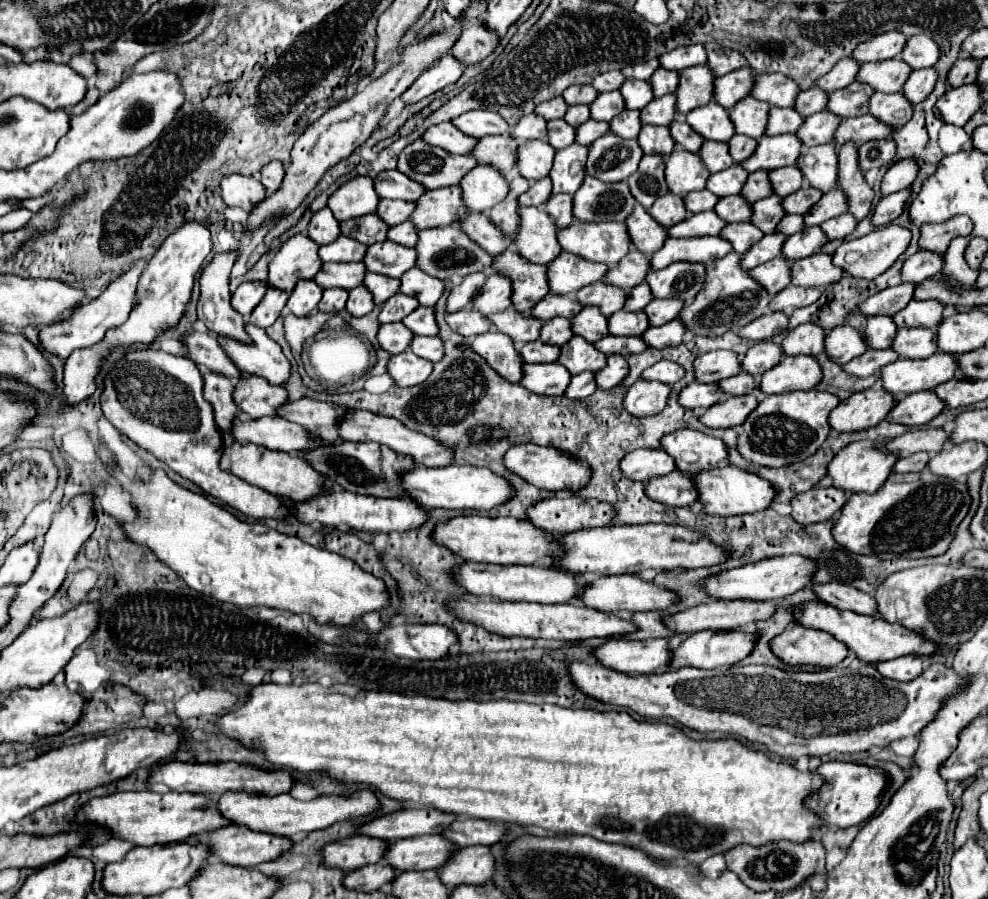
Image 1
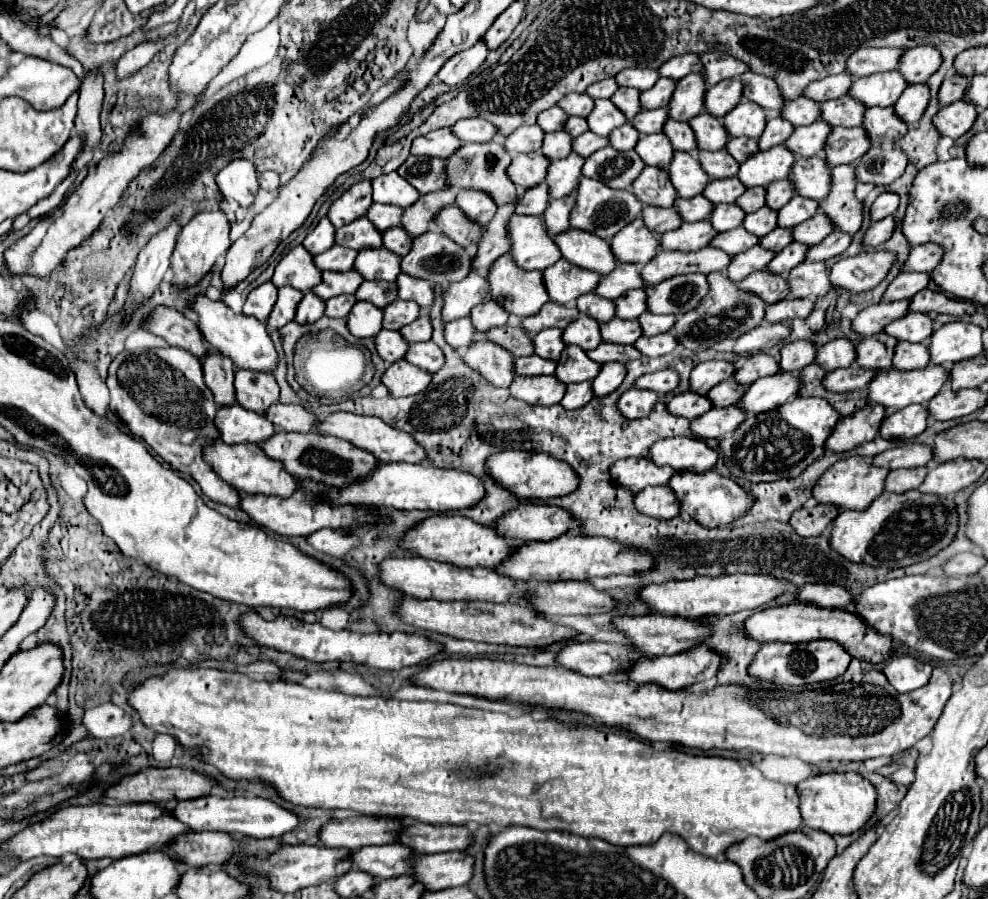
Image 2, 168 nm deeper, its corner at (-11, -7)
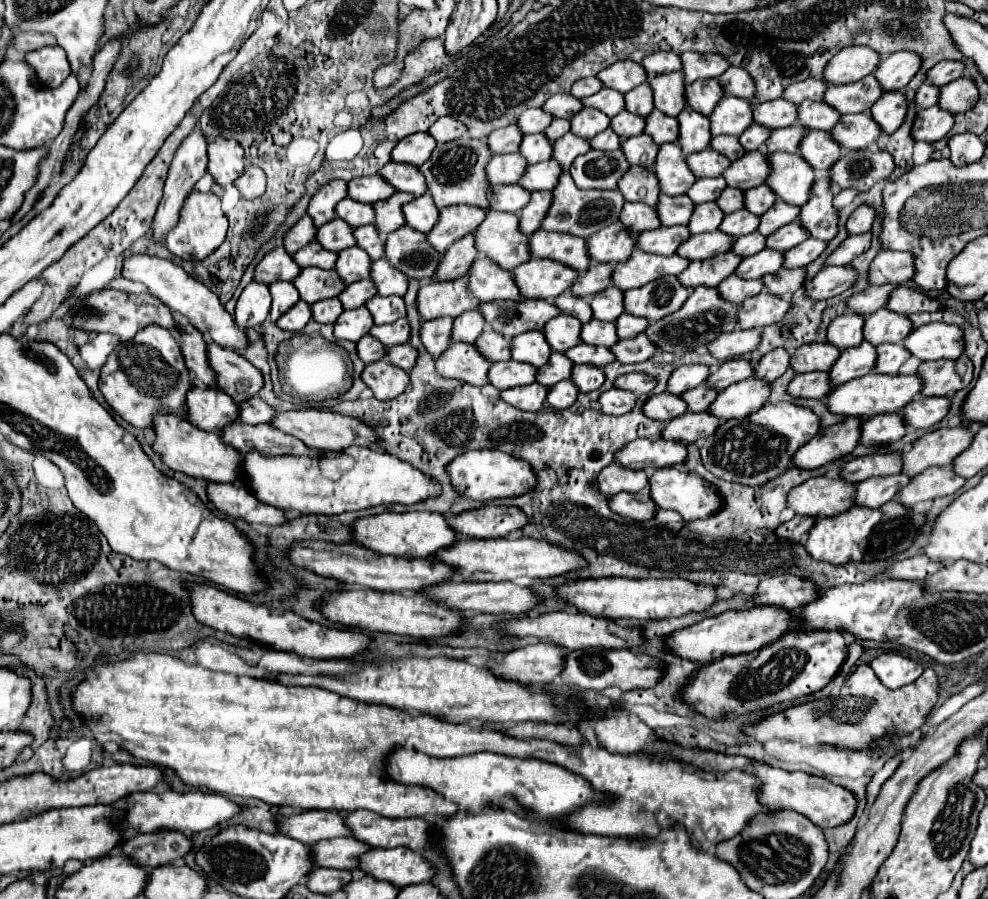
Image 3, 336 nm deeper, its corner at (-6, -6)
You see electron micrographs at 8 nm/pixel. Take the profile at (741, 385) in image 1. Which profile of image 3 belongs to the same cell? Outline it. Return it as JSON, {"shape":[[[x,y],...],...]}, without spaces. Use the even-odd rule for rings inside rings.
{"shape":[[[700,383],[698,387],[686,391],[686,393],[680,395],[680,397],[686,401],[688,411],[706,411],[708,405],[714,401],[716,395],[718,395],[718,391],[714,391],[714,389],[706,387],[704,383]]]}

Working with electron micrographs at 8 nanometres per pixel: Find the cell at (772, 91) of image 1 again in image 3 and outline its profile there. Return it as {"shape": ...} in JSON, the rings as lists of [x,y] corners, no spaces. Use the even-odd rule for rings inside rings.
{"shape":[[[728,67],[720,77],[718,83],[722,85],[726,95],[750,99],[754,95],[754,79],[742,67]]]}

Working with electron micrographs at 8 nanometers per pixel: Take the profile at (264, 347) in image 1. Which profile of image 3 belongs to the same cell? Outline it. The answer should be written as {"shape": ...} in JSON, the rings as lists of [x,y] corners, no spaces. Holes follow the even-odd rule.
{"shape":[[[138,253],[138,255],[130,255],[130,257],[124,259],[124,263],[122,263],[122,277],[146,285],[146,289],[154,297],[158,297],[172,311],[178,311],[182,317],[186,317],[190,323],[194,323],[194,327],[198,331],[208,335],[218,345],[222,345],[226,349],[234,349],[234,351],[238,351],[238,349],[248,345],[244,329],[240,329],[234,323],[234,317],[218,301],[218,295],[212,293],[202,281],[196,281],[194,277],[190,277],[180,265],[176,265],[176,263],[168,261],[168,259],[160,259],[160,257],[152,257],[152,255],[146,255],[146,253]]]}

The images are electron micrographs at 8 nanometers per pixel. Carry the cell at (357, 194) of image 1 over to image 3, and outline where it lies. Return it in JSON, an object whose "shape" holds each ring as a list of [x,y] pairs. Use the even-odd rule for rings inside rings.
{"shape":[[[330,181],[326,185],[322,185],[314,197],[308,203],[308,215],[312,217],[314,225],[320,227],[324,223],[328,223],[330,219],[334,219],[334,207],[340,199],[346,197],[346,181]]]}

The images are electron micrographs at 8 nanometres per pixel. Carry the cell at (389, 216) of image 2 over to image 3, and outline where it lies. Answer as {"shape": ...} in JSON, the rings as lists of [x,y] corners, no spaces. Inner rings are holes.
{"shape":[[[346,197],[342,199],[342,203],[338,203],[336,217],[346,221],[350,227],[360,227],[360,225],[374,223],[374,209],[372,205],[364,205]]]}

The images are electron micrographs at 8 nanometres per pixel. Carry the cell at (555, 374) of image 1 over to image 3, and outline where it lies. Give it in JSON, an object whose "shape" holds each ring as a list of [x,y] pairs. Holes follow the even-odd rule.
{"shape":[[[530,383],[524,387],[512,387],[500,393],[500,397],[510,403],[512,407],[518,407],[520,411],[538,411],[544,405],[548,389],[540,387],[538,383]]]}

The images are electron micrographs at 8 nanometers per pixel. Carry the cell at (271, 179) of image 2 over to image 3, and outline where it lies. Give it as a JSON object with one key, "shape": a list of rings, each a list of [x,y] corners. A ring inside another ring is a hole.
{"shape":[[[250,165],[246,167],[246,171],[242,173],[242,177],[238,177],[238,183],[234,183],[234,187],[240,191],[242,197],[246,199],[256,199],[264,193],[266,189],[266,175],[260,167]]]}

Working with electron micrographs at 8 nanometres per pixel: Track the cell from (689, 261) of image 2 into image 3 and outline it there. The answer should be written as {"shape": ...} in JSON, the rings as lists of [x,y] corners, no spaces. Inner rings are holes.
{"shape":[[[636,249],[632,251],[630,259],[614,265],[614,287],[618,287],[620,291],[642,287],[654,279],[678,275],[686,269],[686,265],[688,261],[680,259],[678,255],[662,257]]]}

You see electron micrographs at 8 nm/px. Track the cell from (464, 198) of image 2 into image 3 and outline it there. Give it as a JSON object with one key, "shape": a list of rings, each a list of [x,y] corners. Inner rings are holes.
{"shape":[[[450,205],[440,211],[438,223],[434,225],[434,231],[430,231],[428,243],[436,251],[446,251],[452,243],[462,239],[464,235],[470,235],[478,229],[478,225],[484,221],[486,211],[480,207],[466,207],[466,205]]]}

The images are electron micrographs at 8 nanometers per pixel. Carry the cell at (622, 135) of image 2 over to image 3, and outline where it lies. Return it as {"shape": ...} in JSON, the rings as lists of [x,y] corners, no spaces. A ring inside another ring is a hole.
{"shape":[[[606,129],[598,133],[594,139],[590,139],[590,147],[600,151],[614,151],[614,149],[620,149],[620,139],[612,129]]]}

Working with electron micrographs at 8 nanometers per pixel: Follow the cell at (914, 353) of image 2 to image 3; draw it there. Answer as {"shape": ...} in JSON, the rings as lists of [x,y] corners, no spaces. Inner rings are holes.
{"shape":[[[890,343],[878,345],[876,353],[878,359],[874,365],[874,373],[884,373],[884,375],[896,375],[900,365],[910,357],[904,345],[890,345]]]}

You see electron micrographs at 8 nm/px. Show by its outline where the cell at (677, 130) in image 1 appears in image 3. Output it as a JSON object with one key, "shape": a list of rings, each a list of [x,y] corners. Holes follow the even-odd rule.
{"shape":[[[654,109],[646,117],[644,133],[648,133],[656,145],[672,143],[678,139],[678,121],[674,117],[666,117],[658,109]]]}

